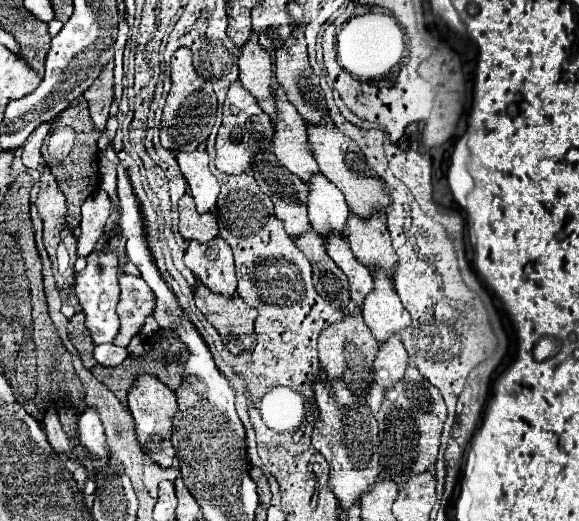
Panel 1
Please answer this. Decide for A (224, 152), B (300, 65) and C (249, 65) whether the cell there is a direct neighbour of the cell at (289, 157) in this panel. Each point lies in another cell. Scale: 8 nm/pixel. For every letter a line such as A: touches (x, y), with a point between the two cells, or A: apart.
A: touches (272, 136)
B: touches (291, 103)
C: touches (275, 101)

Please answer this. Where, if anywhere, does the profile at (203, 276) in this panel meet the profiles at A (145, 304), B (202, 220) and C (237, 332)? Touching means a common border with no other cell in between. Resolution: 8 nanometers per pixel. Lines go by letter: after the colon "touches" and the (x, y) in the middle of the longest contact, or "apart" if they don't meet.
A: apart
B: touches (201, 241)
C: touches (215, 291)

